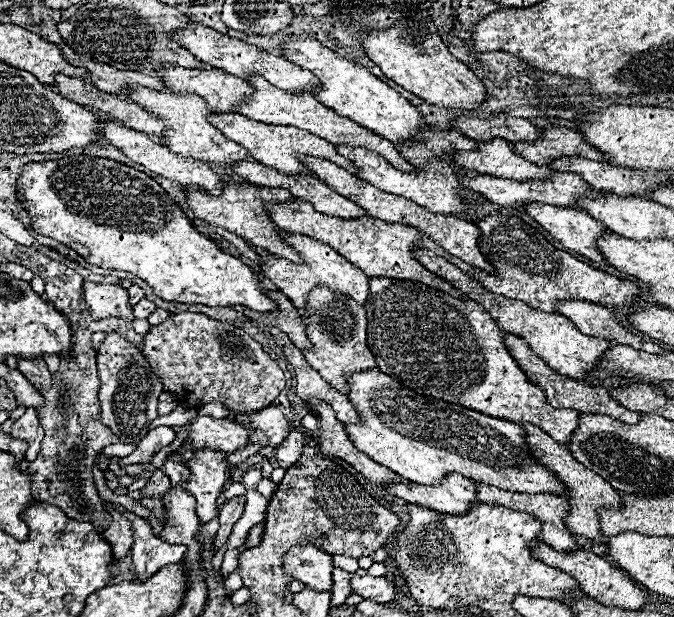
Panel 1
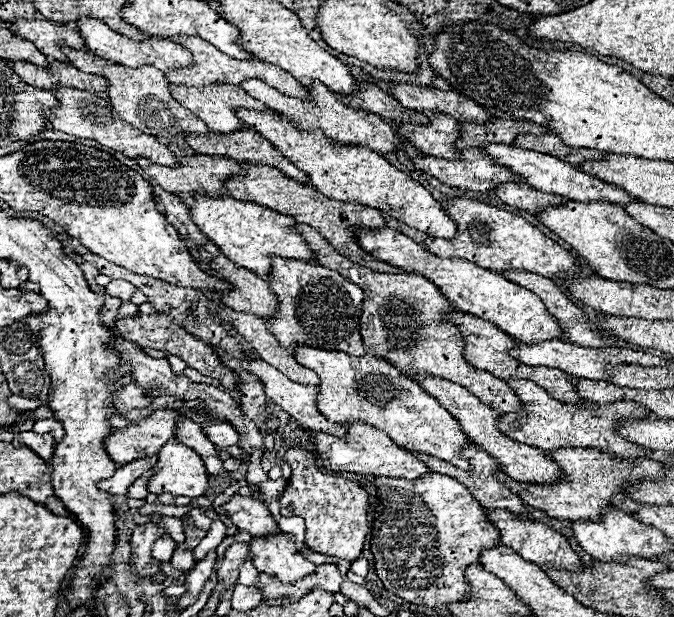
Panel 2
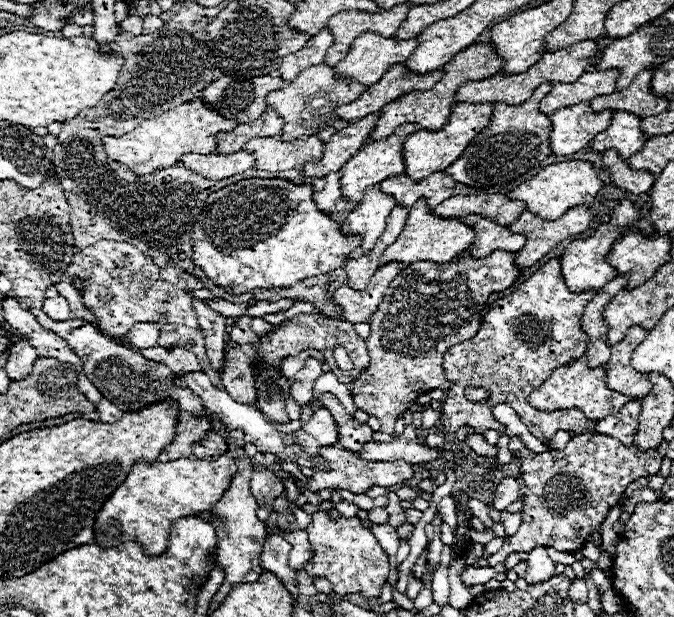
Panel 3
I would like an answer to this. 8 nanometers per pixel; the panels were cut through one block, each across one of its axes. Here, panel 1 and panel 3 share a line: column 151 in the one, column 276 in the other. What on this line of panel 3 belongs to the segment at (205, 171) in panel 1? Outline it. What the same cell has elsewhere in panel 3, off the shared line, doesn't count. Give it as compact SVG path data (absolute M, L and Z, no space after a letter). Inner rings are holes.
M300 136L290 142L278 138L252 138L244 150L256 154L256 168L290 170L306 162L316 162L324 154L324 142L318 136Z

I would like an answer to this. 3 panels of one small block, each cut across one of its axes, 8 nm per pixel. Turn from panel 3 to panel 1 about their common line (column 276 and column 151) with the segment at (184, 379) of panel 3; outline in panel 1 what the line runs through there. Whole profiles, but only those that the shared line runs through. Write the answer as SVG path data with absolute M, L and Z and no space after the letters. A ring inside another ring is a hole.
M160 426L156 430L150 430L150 434L138 442L136 450L130 456L120 458L120 464L140 464L140 462L146 462L154 454L158 454L162 448L172 444L174 438L176 438L176 434L168 426Z

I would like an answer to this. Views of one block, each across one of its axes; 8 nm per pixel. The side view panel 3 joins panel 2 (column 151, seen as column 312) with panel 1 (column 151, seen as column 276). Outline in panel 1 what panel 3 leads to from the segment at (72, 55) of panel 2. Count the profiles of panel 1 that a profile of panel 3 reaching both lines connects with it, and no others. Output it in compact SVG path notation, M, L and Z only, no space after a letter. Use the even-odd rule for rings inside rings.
M132 86L128 88L128 98L124 98L132 104L142 106L144 110L156 114L158 118L164 120L166 132L160 136L160 142L168 146L174 154L186 156L186 158L196 158L202 162L216 162L216 164L230 164L238 160L250 160L248 152L238 146L236 142L230 142L220 134L216 128L212 128L210 122L206 122L208 116L208 106L202 102L200 96L196 94L176 94L176 92L158 92L158 90L148 90L144 86Z

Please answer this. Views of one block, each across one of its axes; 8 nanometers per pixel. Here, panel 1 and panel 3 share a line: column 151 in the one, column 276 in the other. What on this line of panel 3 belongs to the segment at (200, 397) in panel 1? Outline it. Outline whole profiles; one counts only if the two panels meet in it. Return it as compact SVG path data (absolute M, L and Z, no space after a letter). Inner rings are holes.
M298 314L296 318L288 320L284 326L278 326L278 328L276 328L274 332L270 332L268 336L270 336L270 342L260 344L260 346L258 346L258 354L262 356L264 362L272 362L274 366L280 366L280 360L282 360L284 356L296 356L296 354L300 354L300 352L306 350L306 348L316 348L316 350L320 350L320 352L324 354L326 362L332 366L332 372L337 376L338 381L348 384L348 382L352 382L354 378L358 378L360 372L366 370L368 364L370 364L370 358L368 358L364 340L356 334L354 324L352 324L352 322L346 322L346 320L334 320L334 318L328 318L328 316L322 316L322 314ZM334 346L345 347L350 360L354 362L354 368L352 368L352 370L348 370L346 373L336 371L340 370L340 368L336 366L334 356L332 356L332 348L334 348Z

